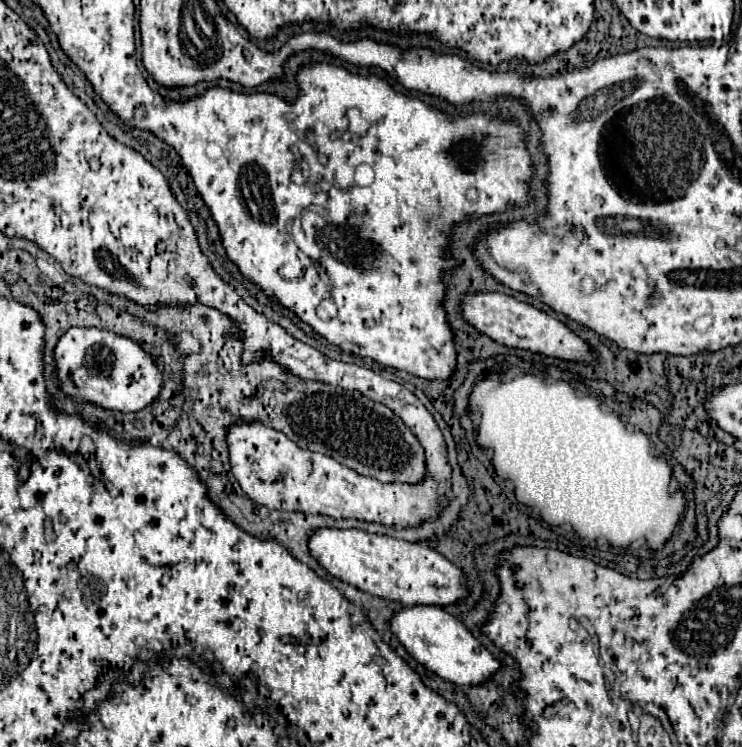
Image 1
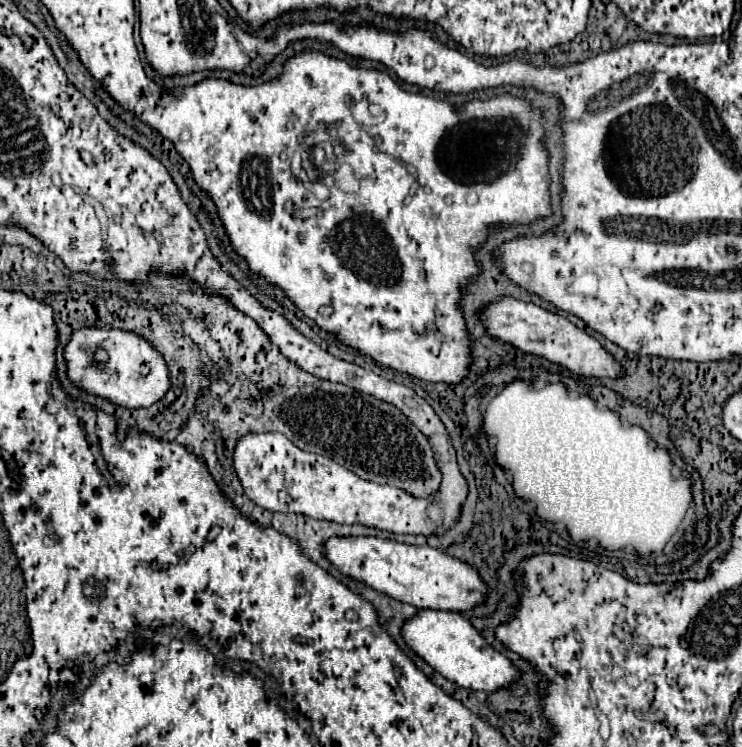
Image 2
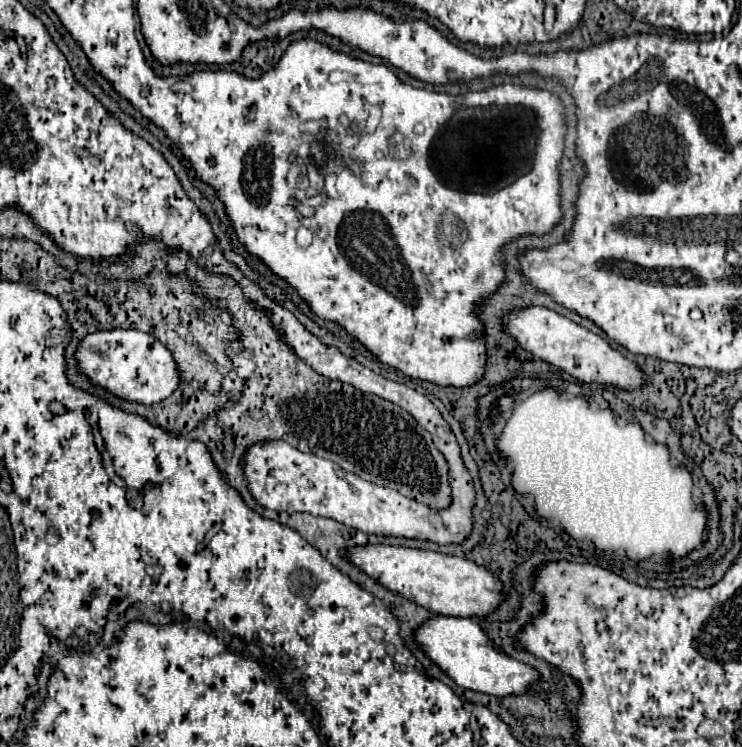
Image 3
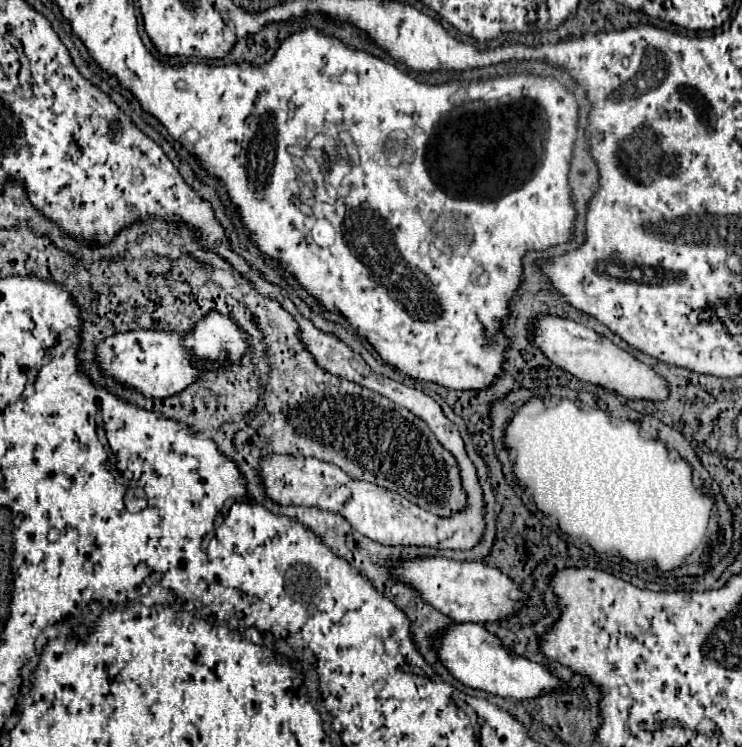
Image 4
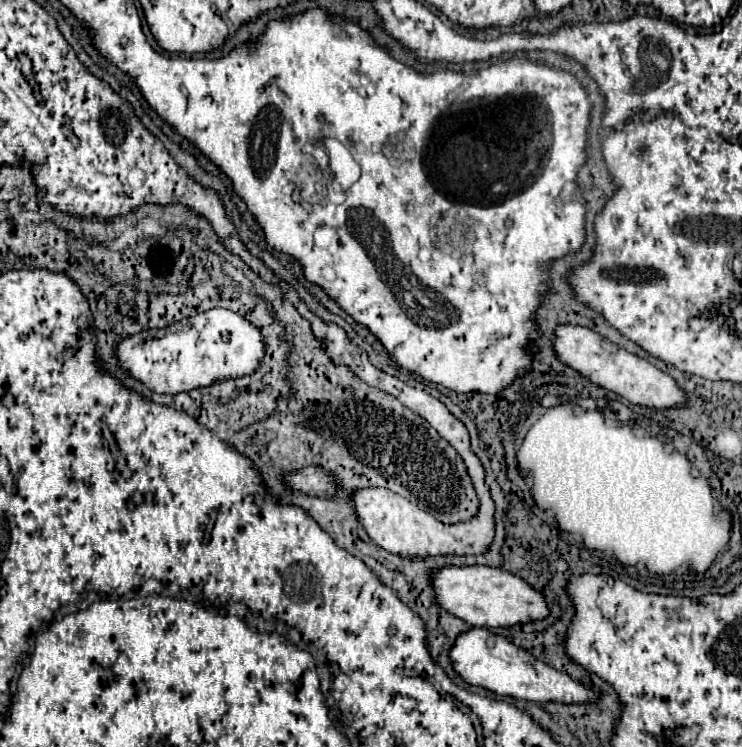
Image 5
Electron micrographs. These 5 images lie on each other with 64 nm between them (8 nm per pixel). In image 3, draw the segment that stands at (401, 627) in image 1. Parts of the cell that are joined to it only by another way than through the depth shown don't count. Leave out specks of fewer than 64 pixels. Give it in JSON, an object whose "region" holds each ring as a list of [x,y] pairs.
{"region":[[[432,616],[414,632],[416,644],[424,650],[424,654],[440,666],[440,670],[452,678],[458,686],[484,692],[490,696],[508,696],[508,694],[524,694],[528,686],[540,680],[540,674],[510,658],[502,650],[494,648],[492,640],[484,634],[472,618],[454,618],[454,616]]]}

